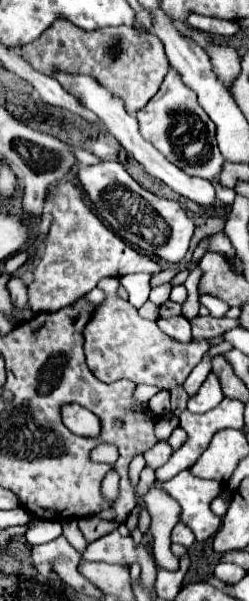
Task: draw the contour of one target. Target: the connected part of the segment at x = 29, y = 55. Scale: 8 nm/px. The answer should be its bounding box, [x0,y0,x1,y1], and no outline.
[18,19,170,115]

